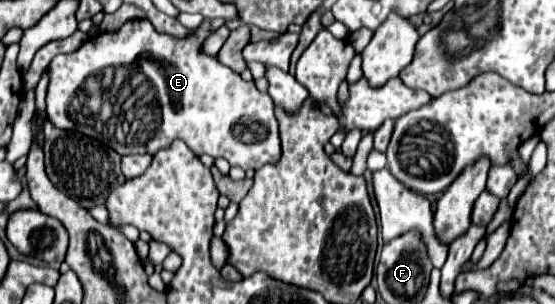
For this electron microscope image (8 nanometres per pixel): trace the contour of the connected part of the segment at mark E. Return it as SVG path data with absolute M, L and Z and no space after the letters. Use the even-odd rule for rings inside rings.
M208 19L202 23L202 27L196 31L196 37L188 37L188 41L176 41L176 37L164 37L162 33L156 33L150 21L128 21L116 33L98 33L84 41L78 51L54 57L48 65L48 119L58 129L80 131L98 139L100 143L112 147L118 155L142 153L142 145L146 153L154 155L158 149L168 147L174 139L184 139L196 155L208 153L212 157L224 157L230 165L238 165L242 169L260 169L266 163L278 161L282 149L272 97L268 97L268 93L260 93L254 87L254 81L244 81L230 67L224 67L216 57L208 57L202 51L202 43L210 35L208 23ZM116 71L122 73L120 87L114 87ZM68 101L72 101L72 117L68 113ZM102 105L108 107L108 111L102 113Z

